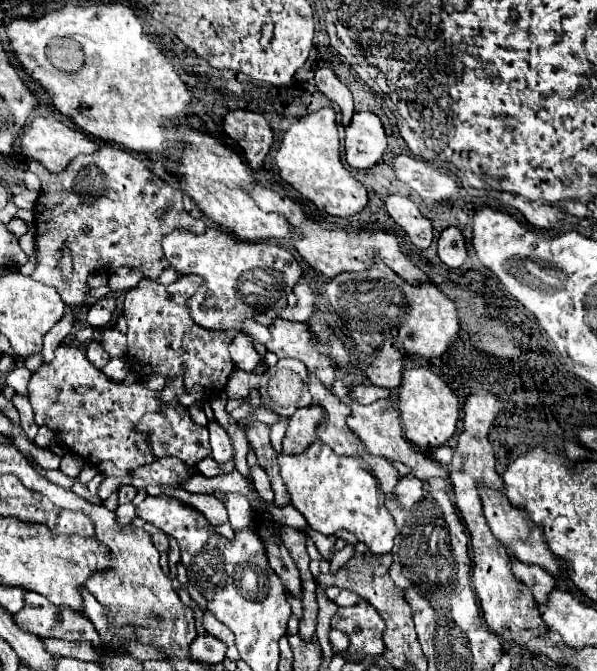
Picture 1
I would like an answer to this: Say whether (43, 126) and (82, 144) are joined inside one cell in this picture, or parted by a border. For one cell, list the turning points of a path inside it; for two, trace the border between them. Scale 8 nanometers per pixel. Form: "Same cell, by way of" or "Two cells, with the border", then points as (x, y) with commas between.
Same cell, by way of (63, 139)

